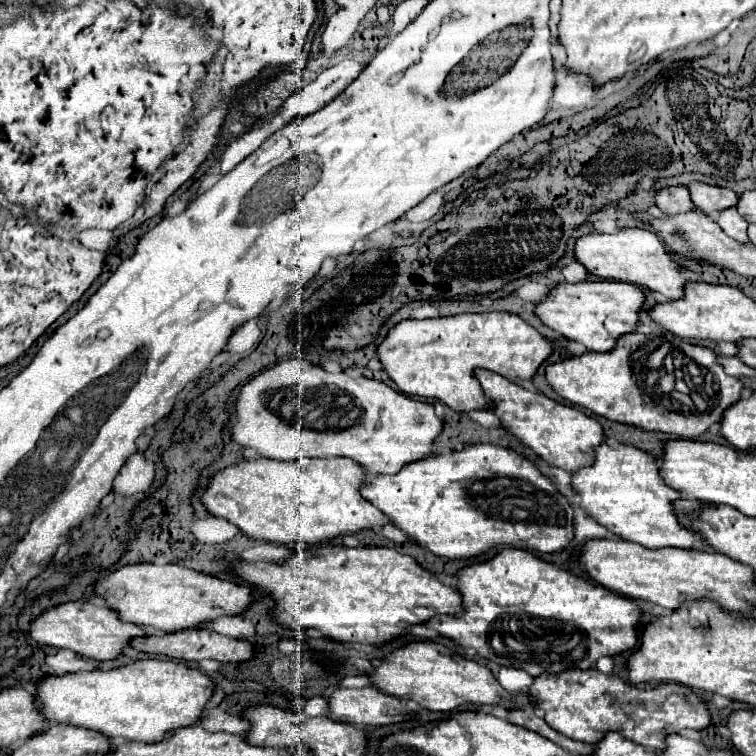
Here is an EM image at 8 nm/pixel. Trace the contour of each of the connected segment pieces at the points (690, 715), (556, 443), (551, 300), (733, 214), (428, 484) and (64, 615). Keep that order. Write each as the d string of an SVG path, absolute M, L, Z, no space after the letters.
M568 668L558 674L540 674L534 678L528 696L554 730L586 744L594 744L604 732L614 730L640 746L662 750L664 736L680 728L704 730L710 724L710 714L692 688L674 682L640 688L626 684L616 674L602 674L596 668Z
M478 368L474 372L476 380L480 382L484 396L492 402L490 412L500 418L500 424L512 432L524 446L534 450L536 456L546 460L552 466L560 466L568 472L574 472L576 468L588 466L592 462L592 450L600 442L604 442L604 432L600 424L586 416L582 410L564 406L560 402L554 402L546 398L544 394L536 394L526 390L520 384L514 384L512 380L506 380L504 376Z
M584 280L578 284L556 284L544 300L534 308L540 322L568 340L584 344L594 352L608 352L620 334L632 332L638 322L638 308L642 306L644 294L638 286L628 282L608 280Z
M726 208L726 210L718 212L716 222L718 222L718 226L720 226L728 236L732 236L734 240L738 240L738 242L748 242L748 236L746 236L748 222L742 220L742 216L736 212L736 208Z
M466 444L446 456L432 454L422 460L408 462L398 474L370 476L360 486L360 492L370 504L386 514L394 526L436 556L470 558L486 552L488 548L506 544L538 552L558 552L574 538L572 506L568 500L534 468L530 460L496 444Z
M64 602L54 608L44 610L36 620L30 622L30 636L38 644L48 644L54 648L66 648L72 650L84 658L94 660L112 660L116 658L124 646L128 646L128 640L134 636L144 634L140 626L122 622L116 612L108 610L102 604L96 602Z

